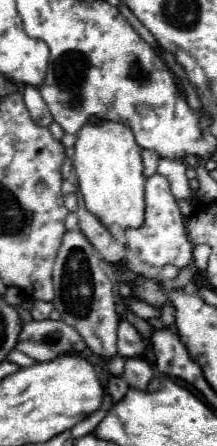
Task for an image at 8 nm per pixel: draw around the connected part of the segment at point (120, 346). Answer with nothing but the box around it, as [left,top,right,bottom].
[117,320,147,358]

